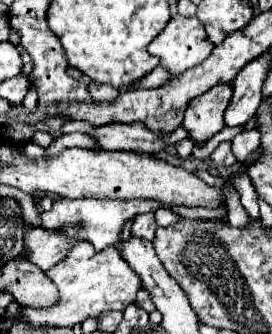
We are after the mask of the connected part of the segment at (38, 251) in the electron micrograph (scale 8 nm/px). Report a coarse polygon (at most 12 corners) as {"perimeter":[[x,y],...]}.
{"perimeter":[[33,229],[25,235],[29,261],[43,271],[63,261],[71,241]]}

